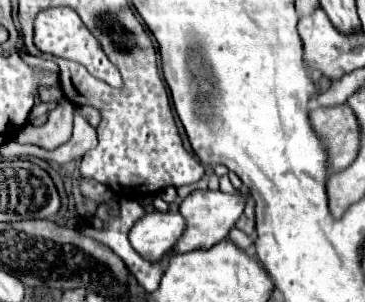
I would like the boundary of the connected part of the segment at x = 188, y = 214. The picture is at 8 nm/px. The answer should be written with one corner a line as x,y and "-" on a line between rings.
211,189
193,191
179,207
181,215
187,221
187,229
175,247
177,253
187,253
193,249
211,249
219,241
227,239
229,231
233,229
237,219
243,215
245,199
247,199
247,193
243,193
243,191
237,191
237,193
223,193
219,189
217,191
211,191

